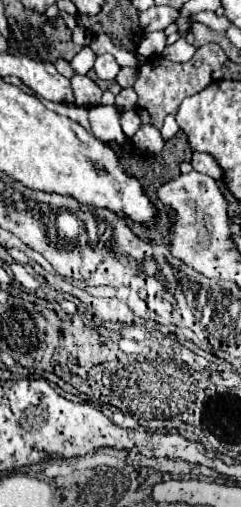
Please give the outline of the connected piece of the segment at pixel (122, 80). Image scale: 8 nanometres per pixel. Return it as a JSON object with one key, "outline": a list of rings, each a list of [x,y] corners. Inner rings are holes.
{"outline":[[[123,67],[117,75],[117,83],[121,87],[133,87],[135,79],[137,79],[137,69],[131,69],[131,67]]]}

